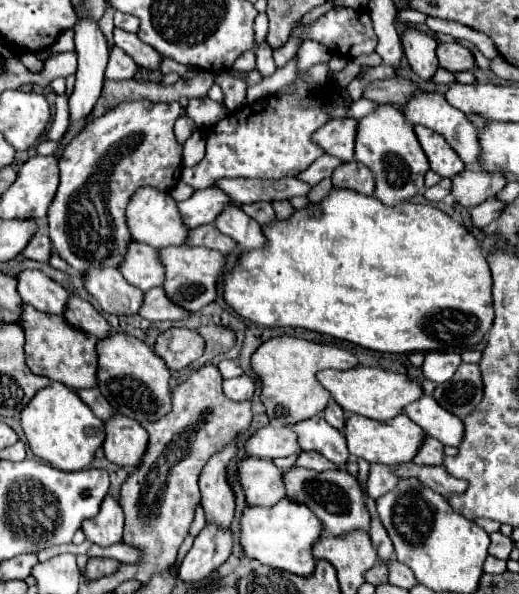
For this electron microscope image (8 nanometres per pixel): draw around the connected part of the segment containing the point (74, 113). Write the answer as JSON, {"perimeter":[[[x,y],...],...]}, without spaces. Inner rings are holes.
{"perimeter":[[[86,19],[86,23],[78,23],[74,29],[76,29],[74,41],[76,41],[76,53],[78,53],[78,71],[76,71],[76,85],[70,95],[70,119],[78,121],[90,115],[90,111],[94,109],[100,97],[102,83],[104,83],[104,71],[108,65],[108,47],[106,47],[106,39],[98,23],[90,23],[90,19]]]}

